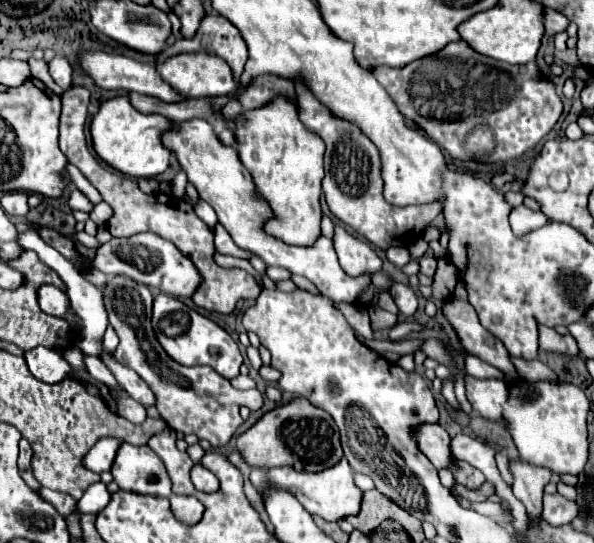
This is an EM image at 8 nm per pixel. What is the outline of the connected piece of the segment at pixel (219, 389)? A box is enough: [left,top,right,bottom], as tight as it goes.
[101,276,247,448]

